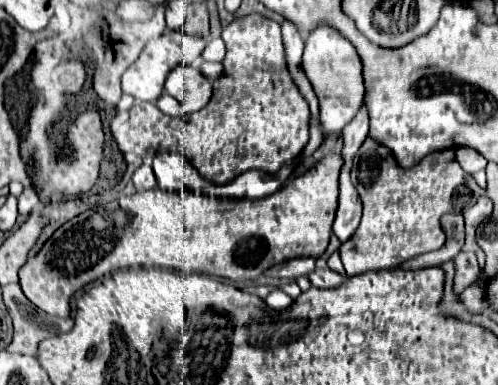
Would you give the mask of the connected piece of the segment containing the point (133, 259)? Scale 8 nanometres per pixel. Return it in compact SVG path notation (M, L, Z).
M325 156L311 170L293 178L281 190L257 202L203 198L199 194L171 194L155 188L125 196L117 200L113 208L111 204L89 208L57 228L53 236L41 246L41 250L35 256L27 258L25 266L19 270L21 290L43 312L59 318L69 318L69 300L77 290L105 274L129 268L133 264L175 268L181 272L199 272L233 282L247 282L257 280L261 272L279 262L303 256L319 258L325 252L331 236L331 222L335 218L339 196L337 178L341 164L341 156Z

